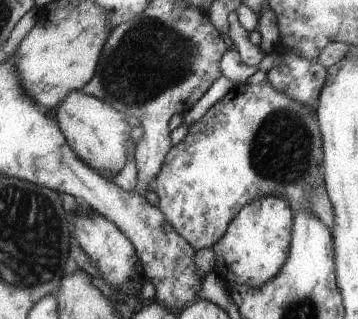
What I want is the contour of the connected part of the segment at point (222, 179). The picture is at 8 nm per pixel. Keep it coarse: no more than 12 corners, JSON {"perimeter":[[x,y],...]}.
{"perimeter":[[238,84],[166,154],[197,250],[276,196],[333,228],[318,111]]}

